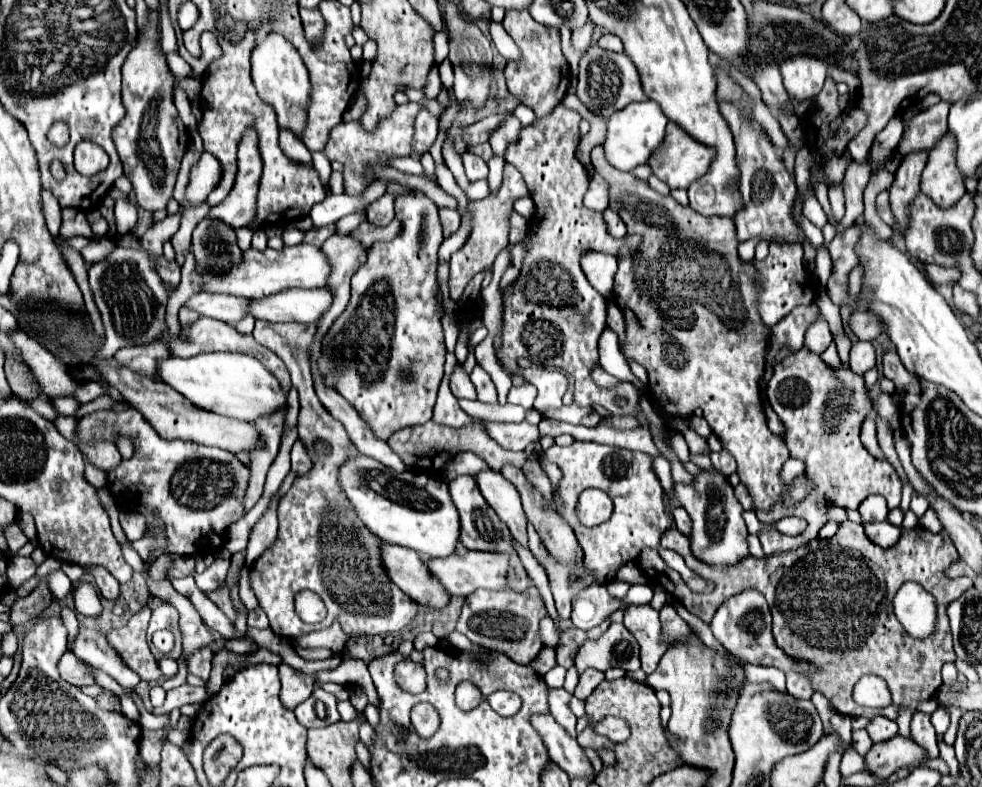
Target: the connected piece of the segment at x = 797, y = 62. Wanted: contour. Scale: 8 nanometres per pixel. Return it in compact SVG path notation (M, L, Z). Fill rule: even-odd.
M795 56L785 60L781 66L783 86L789 92L789 96L797 100L811 100L819 90L823 88L825 74L827 74L827 62L817 60L811 56Z

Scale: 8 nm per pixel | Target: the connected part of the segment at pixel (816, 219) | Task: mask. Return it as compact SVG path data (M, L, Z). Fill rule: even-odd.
M811 194L805 198L805 204L803 204L803 214L805 218L809 218L817 228L823 228L827 224L827 216L821 208L821 204L817 202L817 198L813 198Z

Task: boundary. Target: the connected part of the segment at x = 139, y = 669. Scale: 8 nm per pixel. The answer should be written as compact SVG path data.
M143 604L143 608L123 628L111 630L107 634L107 640L111 646L117 648L127 666L135 670L143 680L161 680L163 674L159 670L157 658L151 654L149 644L145 640L149 618L151 608Z

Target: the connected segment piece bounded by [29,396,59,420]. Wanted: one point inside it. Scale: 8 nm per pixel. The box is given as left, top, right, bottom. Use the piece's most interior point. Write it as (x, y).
(43, 405)

